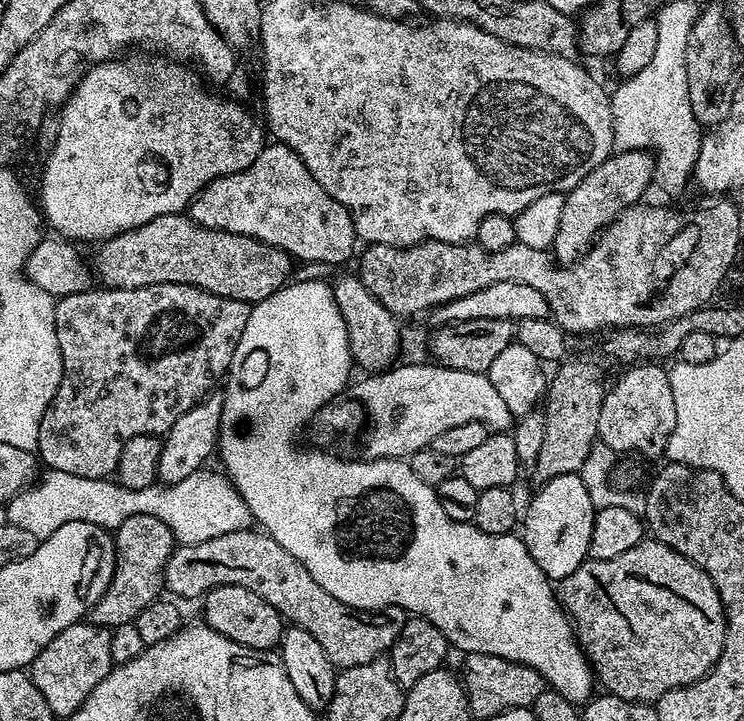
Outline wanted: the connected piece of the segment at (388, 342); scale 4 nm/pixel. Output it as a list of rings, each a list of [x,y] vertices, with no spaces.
[[[357,275],[342,276],[335,283],[332,284],[333,296],[335,304],[339,308],[339,312],[346,322],[348,332],[349,348],[352,352],[353,361],[360,367],[364,368],[364,372],[368,374],[375,374],[380,371],[385,371],[394,363],[394,356],[398,352],[400,346],[400,330],[397,326],[399,324],[397,319],[392,315],[392,312],[386,310],[384,306],[368,290],[365,284],[359,279]]]

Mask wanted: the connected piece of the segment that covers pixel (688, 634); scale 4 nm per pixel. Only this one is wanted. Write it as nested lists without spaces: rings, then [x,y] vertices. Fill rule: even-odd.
[[[655,538],[641,540],[640,543],[635,544],[630,550],[626,550],[626,554],[618,554],[618,558],[610,558],[609,560],[593,560],[589,558],[585,560],[582,566],[578,566],[578,570],[574,570],[574,574],[570,574],[565,580],[559,581],[558,599],[564,611],[569,613],[574,621],[574,631],[585,648],[587,659],[594,669],[595,679],[599,683],[601,680],[608,687],[605,689],[611,695],[623,700],[655,702],[660,697],[665,696],[670,690],[693,684],[695,680],[703,678],[715,666],[724,649],[728,621],[724,618],[724,607],[714,582],[704,573],[704,569],[697,566],[694,562],[690,562],[690,558],[678,554],[670,546],[660,543]]]

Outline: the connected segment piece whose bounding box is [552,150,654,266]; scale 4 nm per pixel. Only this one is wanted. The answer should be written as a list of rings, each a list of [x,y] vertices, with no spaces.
[[[647,151],[621,152],[603,160],[578,186],[568,189],[564,196],[562,218],[558,222],[558,234],[552,248],[554,256],[561,265],[575,264],[588,249],[596,243],[601,232],[616,219],[623,208],[641,203],[645,199],[644,191],[654,184],[654,160]]]

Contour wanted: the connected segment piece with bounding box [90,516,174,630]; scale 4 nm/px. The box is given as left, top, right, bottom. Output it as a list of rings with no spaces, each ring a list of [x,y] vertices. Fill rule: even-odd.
[[[135,516],[134,518],[126,518],[120,521],[120,527],[115,529],[114,543],[116,545],[116,565],[114,566],[114,574],[110,578],[110,586],[102,594],[102,598],[98,598],[98,602],[90,613],[91,623],[100,625],[101,628],[109,630],[122,626],[123,624],[131,624],[138,618],[138,614],[146,606],[150,606],[152,600],[157,599],[158,590],[162,588],[162,573],[174,549],[174,537],[161,520],[153,516]]]

